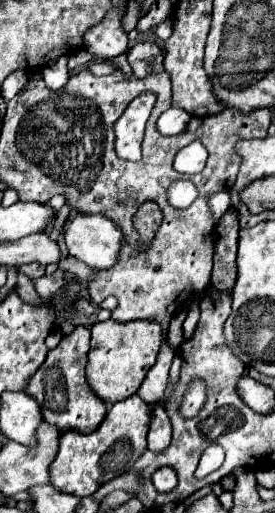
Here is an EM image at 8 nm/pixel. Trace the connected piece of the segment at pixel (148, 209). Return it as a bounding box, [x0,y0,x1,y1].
[133,202,163,246]

